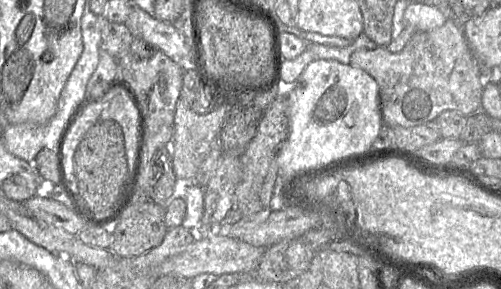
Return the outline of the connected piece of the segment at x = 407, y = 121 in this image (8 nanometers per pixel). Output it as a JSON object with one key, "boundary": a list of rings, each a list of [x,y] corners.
{"boundary":[[[447,19],[437,29],[415,32],[407,45],[398,53],[392,53],[386,47],[353,52],[350,64],[368,73],[378,84],[384,126],[414,127],[435,120],[444,111],[457,111],[464,116],[481,111],[485,81],[468,47],[463,24],[457,23],[454,19]]]}

